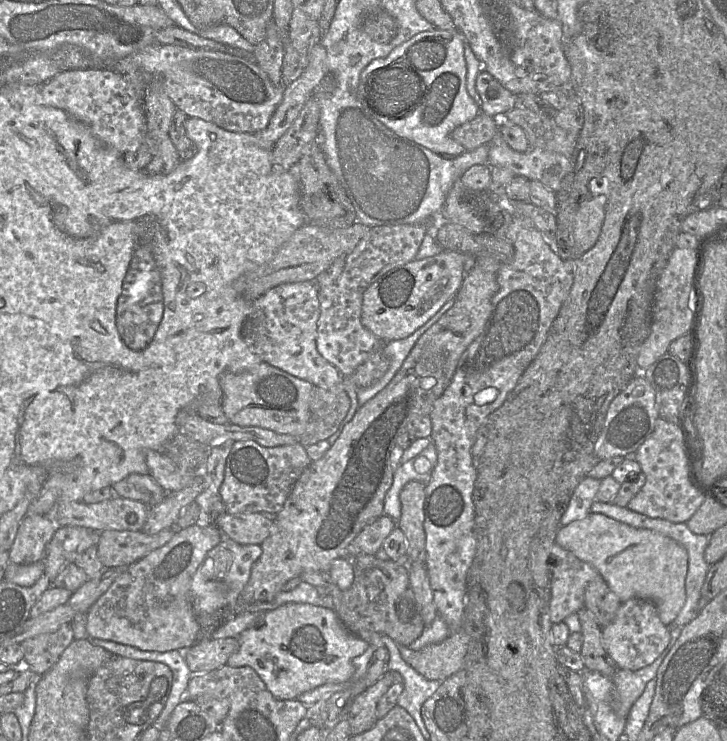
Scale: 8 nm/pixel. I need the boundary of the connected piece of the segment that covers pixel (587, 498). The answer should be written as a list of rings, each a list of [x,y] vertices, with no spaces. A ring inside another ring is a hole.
[[[586,476],[576,487],[569,505],[561,518],[561,526],[585,518],[596,500],[602,479]]]

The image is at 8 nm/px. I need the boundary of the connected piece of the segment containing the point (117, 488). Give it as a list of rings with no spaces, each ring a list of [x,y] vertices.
[[[130,474],[111,486],[115,497],[141,502],[147,506],[159,504],[167,492],[150,476]]]

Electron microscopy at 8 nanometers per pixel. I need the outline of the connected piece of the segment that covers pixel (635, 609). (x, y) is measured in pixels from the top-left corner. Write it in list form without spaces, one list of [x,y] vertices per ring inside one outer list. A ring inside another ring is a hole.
[[[642,598],[622,602],[615,618],[602,628],[602,642],[607,653],[618,668],[632,671],[652,664],[666,649],[670,637],[670,629],[660,620],[655,603]]]

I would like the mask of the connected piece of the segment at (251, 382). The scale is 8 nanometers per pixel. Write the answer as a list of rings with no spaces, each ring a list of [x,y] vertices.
[[[261,363],[257,367],[240,372],[223,372],[219,376],[222,390],[221,408],[229,423],[238,426],[260,427],[280,434],[288,434],[300,438],[304,433],[309,419],[309,407],[314,392],[314,385],[297,378],[275,366]]]

